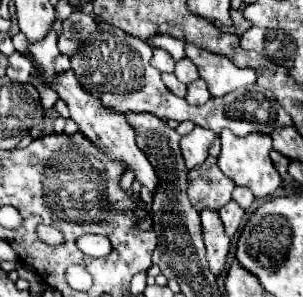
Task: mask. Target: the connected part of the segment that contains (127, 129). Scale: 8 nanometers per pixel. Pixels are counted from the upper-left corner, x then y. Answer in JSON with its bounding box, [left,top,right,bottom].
[47,70,155,192]

